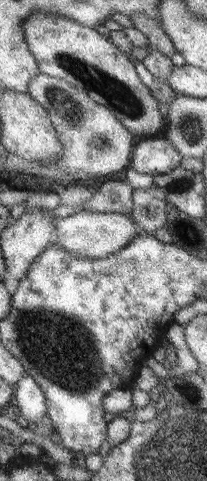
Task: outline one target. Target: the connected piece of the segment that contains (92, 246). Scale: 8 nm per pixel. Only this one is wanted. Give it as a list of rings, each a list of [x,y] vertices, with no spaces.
[[[79,209],[74,215],[56,219],[58,238],[52,243],[60,245],[64,251],[72,255],[100,259],[116,253],[132,242],[138,235],[134,222],[134,219],[126,214],[94,213]]]

